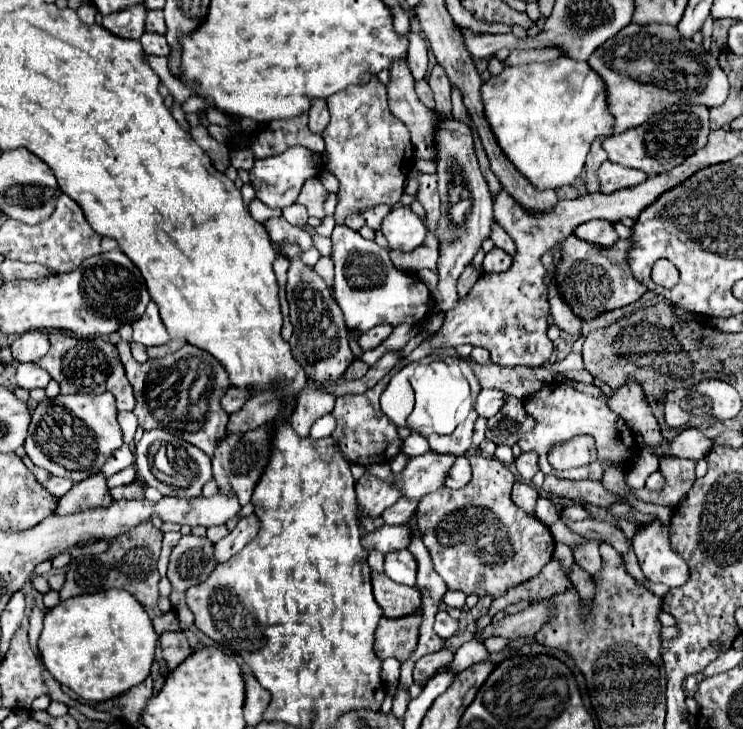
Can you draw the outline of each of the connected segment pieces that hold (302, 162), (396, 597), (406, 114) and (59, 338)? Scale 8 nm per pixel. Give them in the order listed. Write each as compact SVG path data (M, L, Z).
M296 146L282 156L270 156L266 160L256 160L254 168L250 170L250 184L256 190L256 198L260 198L270 208L286 208L296 202L300 188L306 178L314 178L320 172L320 156L316 152L310 152L308 148Z
M372 572L372 588L386 618L402 618L420 610L420 594L410 586L394 584L386 574Z
M398 60L390 70L388 102L392 114L408 126L416 158L434 160L434 112L418 100L406 60Z
M52 332L50 350L36 362L36 366L46 370L60 384L62 394L102 394L108 390L114 394L118 410L134 410L136 406L132 386L126 378L116 346L102 338L74 338L62 332Z

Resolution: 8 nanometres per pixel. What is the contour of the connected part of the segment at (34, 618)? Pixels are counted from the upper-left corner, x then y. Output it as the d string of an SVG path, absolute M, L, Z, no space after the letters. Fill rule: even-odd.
M33 605L32 612L29 618L28 637L30 645L32 646L32 649L34 650L34 653L36 654L36 656L38 656L38 658L40 658L40 654L37 644L41 631L43 629L43 618L44 613L42 613L36 605Z

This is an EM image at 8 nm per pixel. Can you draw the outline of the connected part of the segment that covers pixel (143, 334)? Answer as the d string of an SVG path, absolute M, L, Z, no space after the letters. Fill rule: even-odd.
M154 302L148 304L146 312L142 318L132 322L134 328L134 342L140 342L144 346L162 346L170 340L160 314L158 314L158 306Z

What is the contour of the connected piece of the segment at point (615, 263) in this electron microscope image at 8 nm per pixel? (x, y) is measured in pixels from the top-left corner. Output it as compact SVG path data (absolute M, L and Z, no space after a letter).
M568 236L558 244L558 248L562 250L564 258L558 268L556 282L564 300L582 320L592 320L602 312L632 304L648 292L648 288L634 280L634 274L630 272L630 264L626 260L626 252L630 252L630 240L620 240L614 248L598 250L576 236Z

